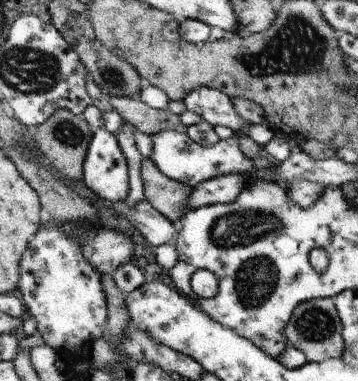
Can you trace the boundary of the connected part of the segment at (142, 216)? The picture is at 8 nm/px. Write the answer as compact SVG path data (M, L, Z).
M102 199L100 202L106 208L112 208L116 214L124 216L134 228L138 228L152 247L158 248L163 244L169 244L174 234L177 233L174 221L160 214L146 199L136 204L136 208L134 206L128 208L123 202L106 202Z

